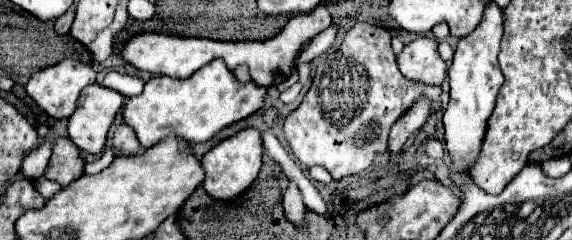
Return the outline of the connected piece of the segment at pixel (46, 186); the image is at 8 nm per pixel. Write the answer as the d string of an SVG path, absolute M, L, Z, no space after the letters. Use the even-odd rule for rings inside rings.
M42 176L42 178L38 178L38 180L34 180L34 186L38 188L38 192L42 194L42 198L44 198L44 200L50 200L50 198L54 196L54 192L58 192L58 190L62 188L60 184L54 184L54 182L46 180L44 176Z

